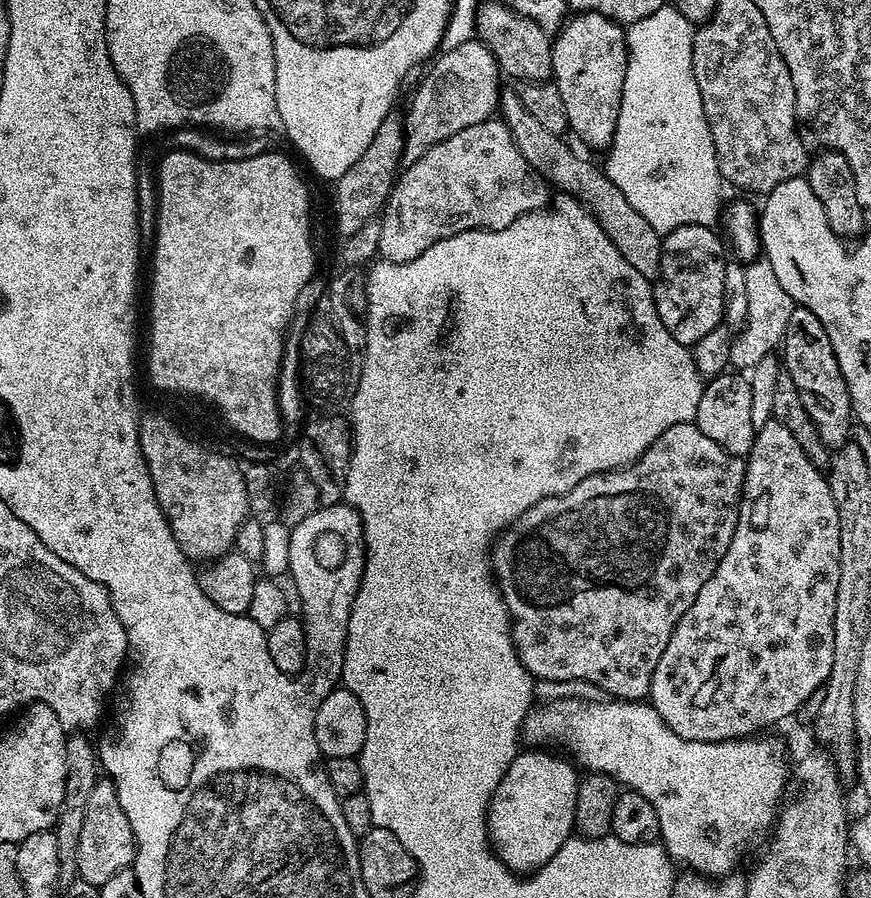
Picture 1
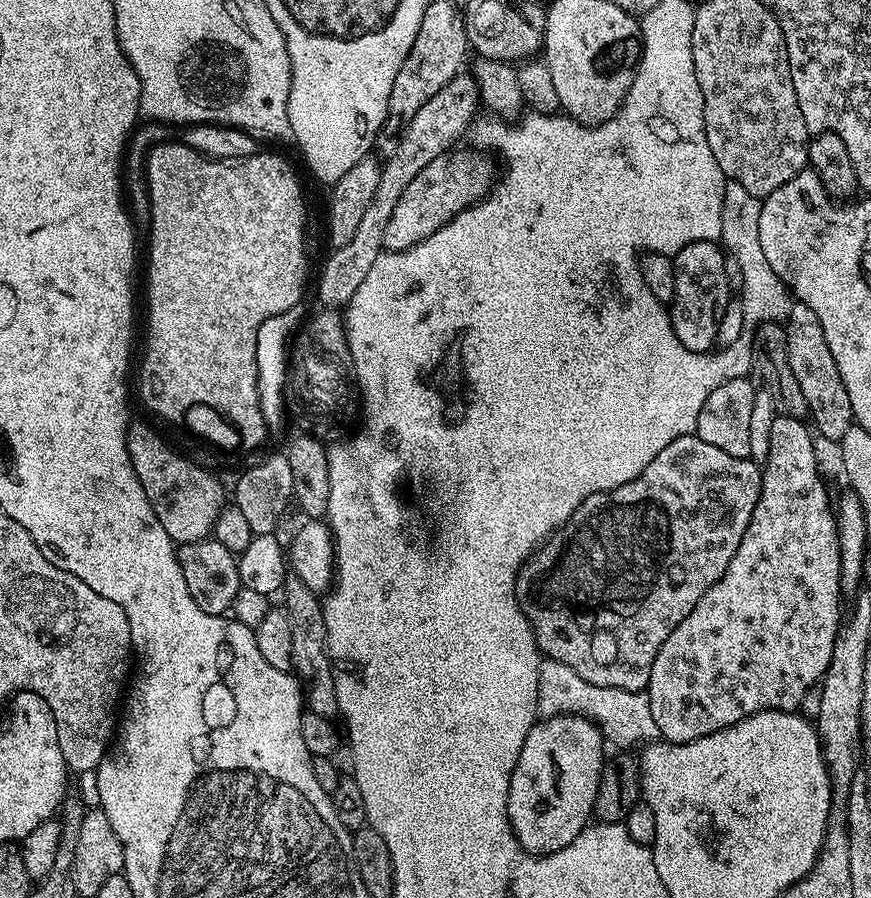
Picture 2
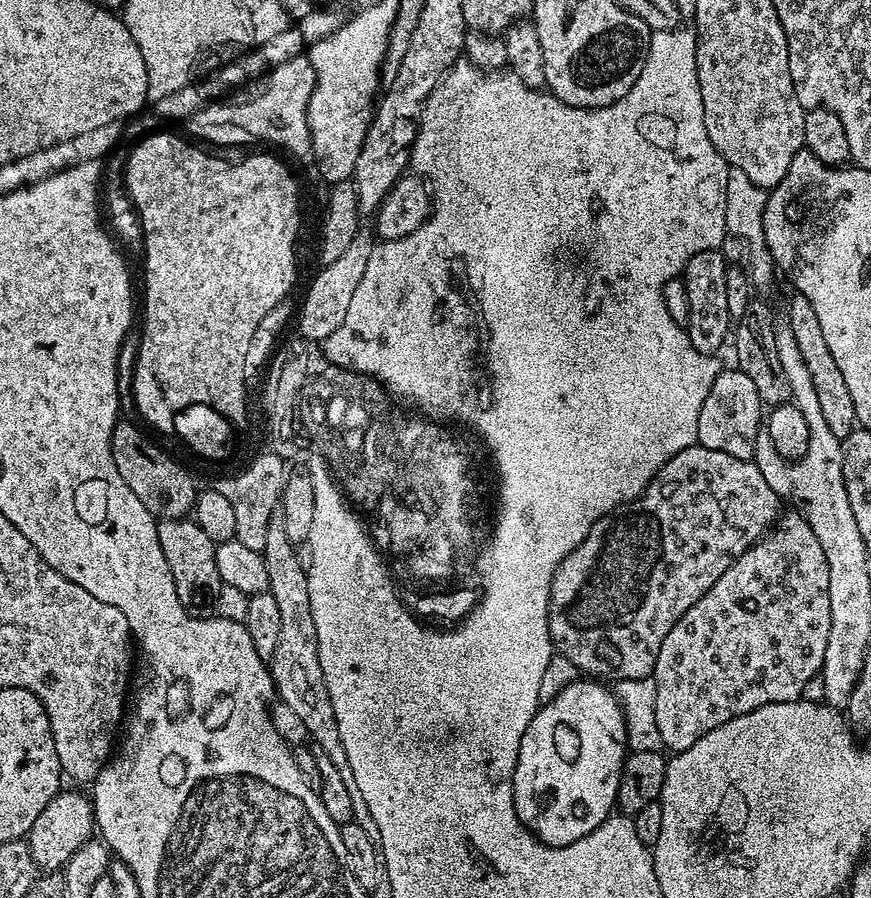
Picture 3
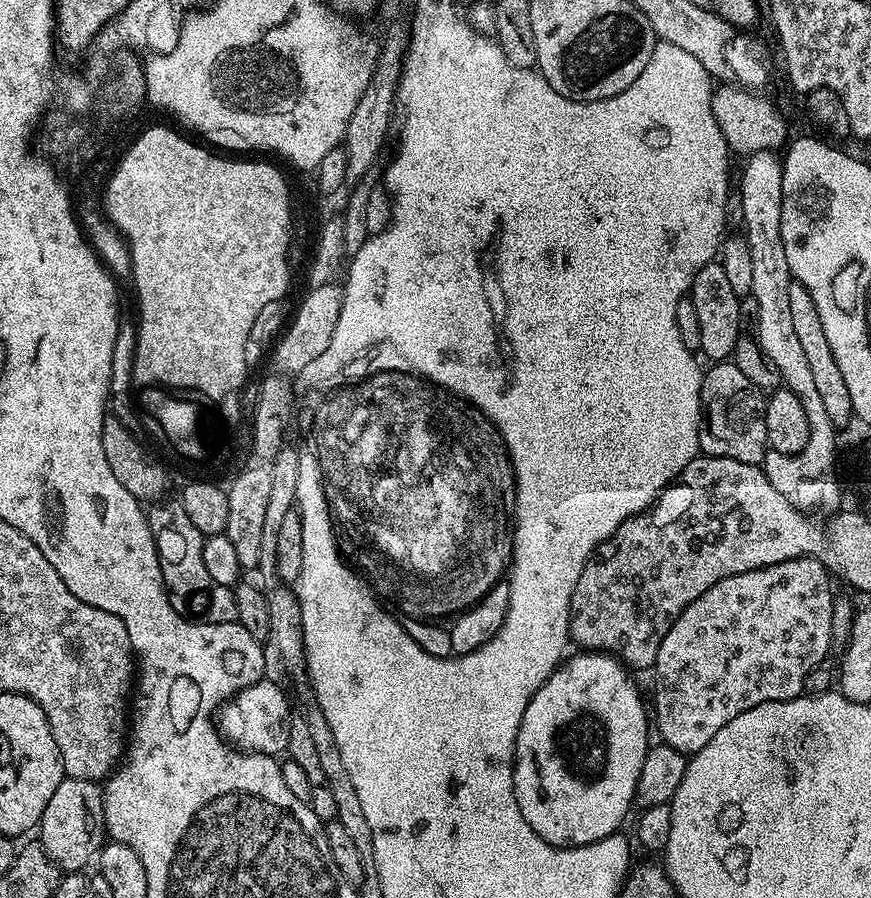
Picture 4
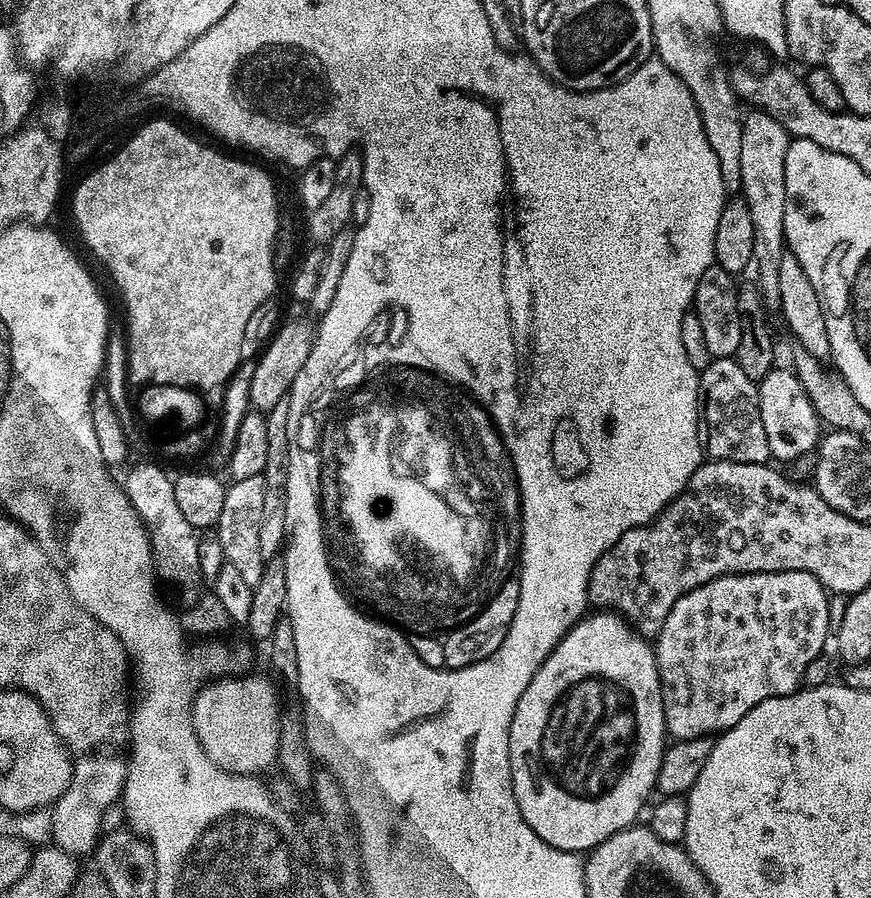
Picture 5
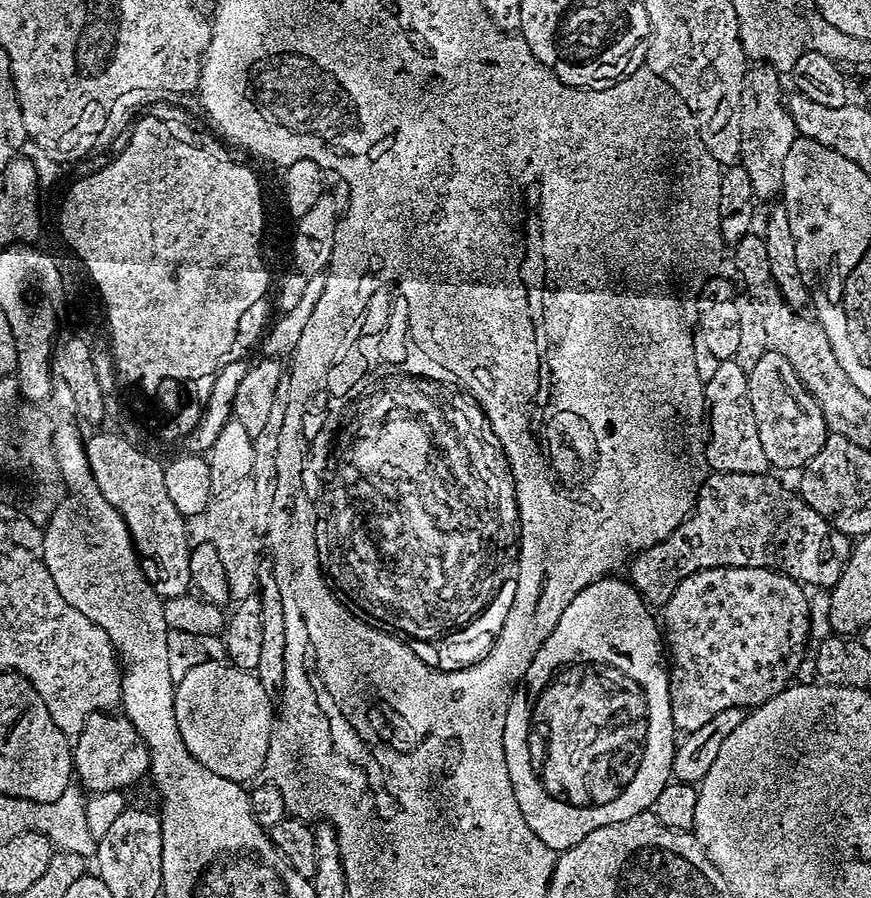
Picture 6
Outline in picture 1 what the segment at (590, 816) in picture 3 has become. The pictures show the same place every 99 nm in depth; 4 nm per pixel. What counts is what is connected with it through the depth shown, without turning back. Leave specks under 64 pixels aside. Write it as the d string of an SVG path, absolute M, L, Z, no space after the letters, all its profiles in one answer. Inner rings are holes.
M548 750L521 751L510 762L510 770L498 782L498 790L494 790L492 801L488 807L488 831L492 847L507 868L521 874L531 874L542 865L557 859L560 847L573 835L576 826L576 803L578 802L578 786L581 777L576 776L578 768L571 759L563 755L551 756Z

